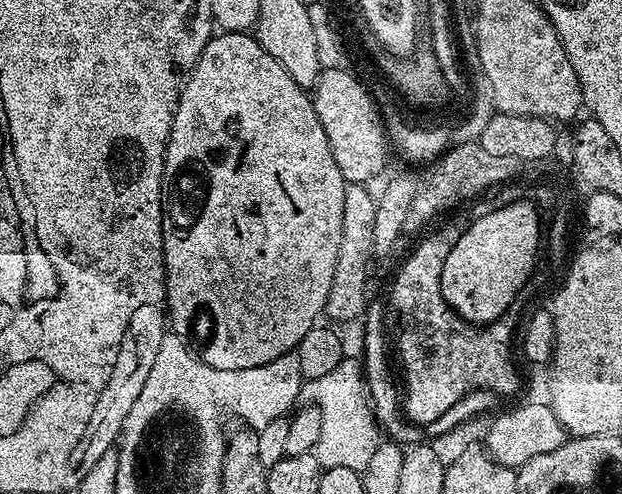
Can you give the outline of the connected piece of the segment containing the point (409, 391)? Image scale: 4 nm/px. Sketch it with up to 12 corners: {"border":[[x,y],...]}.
{"border":[[459,231],[428,235],[388,299],[401,405],[423,428],[474,390],[509,396],[510,316],[442,295]]}

